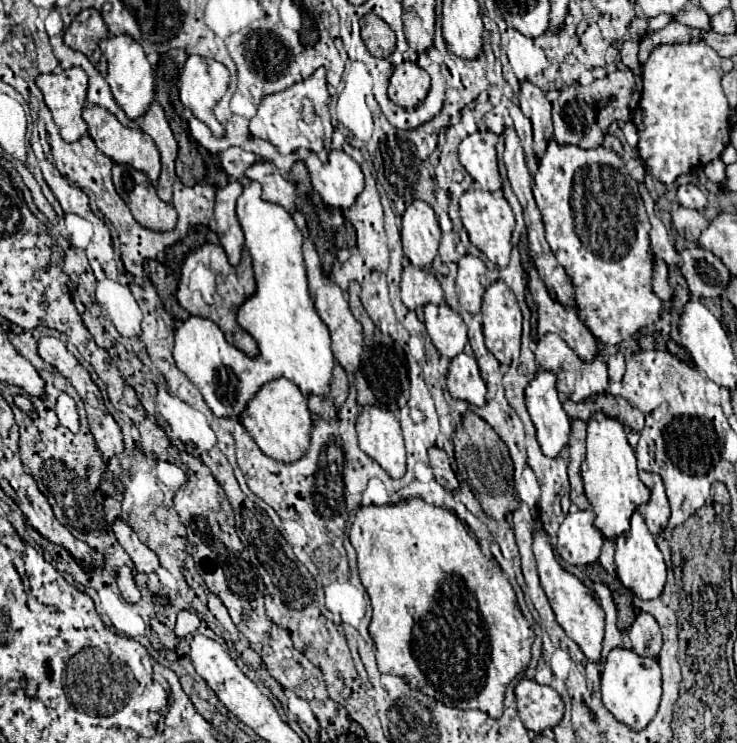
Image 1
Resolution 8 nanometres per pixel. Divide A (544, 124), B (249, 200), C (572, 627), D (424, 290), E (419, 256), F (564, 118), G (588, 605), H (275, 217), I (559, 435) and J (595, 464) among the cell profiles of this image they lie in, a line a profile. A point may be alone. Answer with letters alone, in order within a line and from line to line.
A
B H
C G
D
E
F
I
J

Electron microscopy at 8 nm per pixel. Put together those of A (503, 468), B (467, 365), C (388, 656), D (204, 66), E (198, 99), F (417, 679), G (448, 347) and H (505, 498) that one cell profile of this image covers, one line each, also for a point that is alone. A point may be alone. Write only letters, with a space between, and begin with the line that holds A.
A H
B
C F
D E
G

